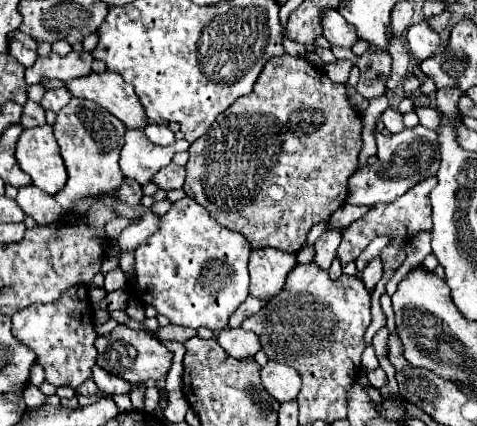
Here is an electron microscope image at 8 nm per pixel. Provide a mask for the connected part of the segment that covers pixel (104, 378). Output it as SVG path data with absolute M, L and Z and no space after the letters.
M93 366L93 374L91 374L93 382L97 384L99 390L103 392L111 392L111 394L127 394L131 390L131 384L125 382L119 376L111 376L107 370L103 370L101 366Z

